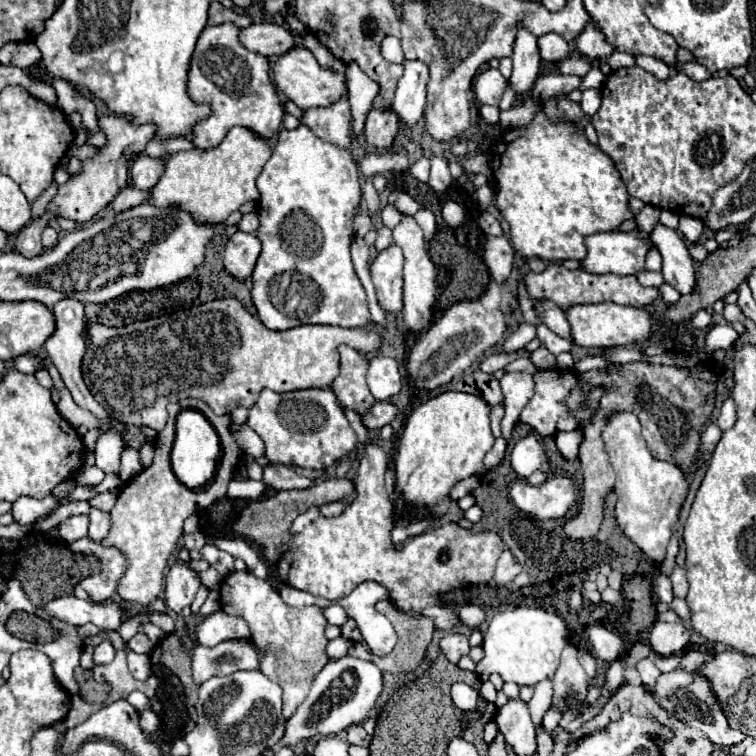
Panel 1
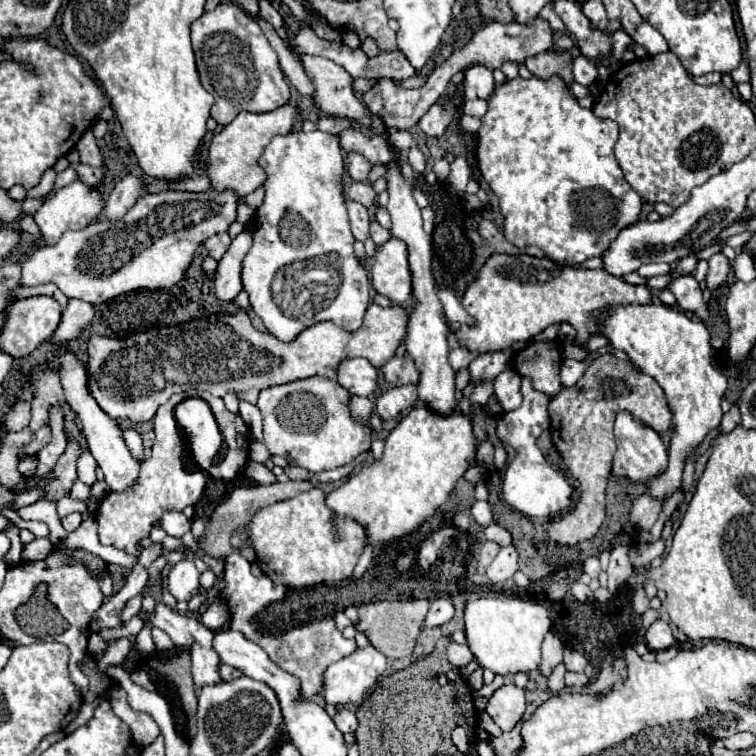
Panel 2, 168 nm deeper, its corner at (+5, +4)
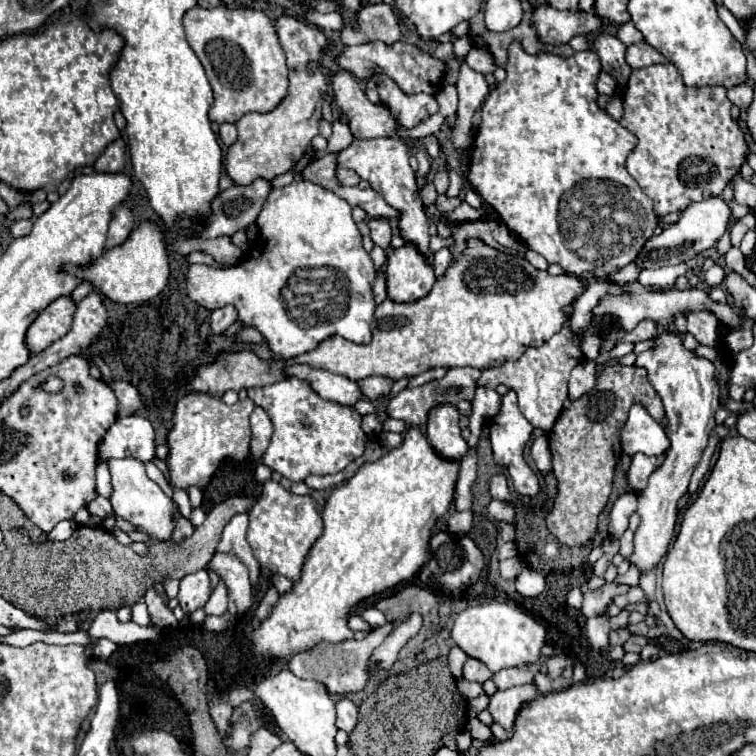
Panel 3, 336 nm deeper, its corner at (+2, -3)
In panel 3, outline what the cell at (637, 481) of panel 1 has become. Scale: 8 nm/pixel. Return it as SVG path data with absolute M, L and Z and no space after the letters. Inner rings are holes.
M638 403L632 405L620 439L626 455L662 455L670 447L670 439L666 437L664 427L656 419L652 419L650 413Z

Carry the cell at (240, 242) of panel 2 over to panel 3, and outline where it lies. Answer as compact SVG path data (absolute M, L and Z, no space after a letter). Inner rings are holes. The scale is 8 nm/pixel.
M234 305L220 307L220 309L216 309L216 311L210 315L210 329L212 329L212 333L220 335L220 333L224 333L236 319L238 319L238 314Z

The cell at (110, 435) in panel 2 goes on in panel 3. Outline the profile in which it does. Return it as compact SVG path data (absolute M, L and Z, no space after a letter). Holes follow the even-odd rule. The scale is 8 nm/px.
M110 459L110 473L112 473L112 487L114 493L110 497L112 509L118 517L126 519L134 525L136 531L142 531L150 537L150 541L168 541L174 533L174 527L180 519L180 509L174 499L170 499L158 483L154 483L146 471L144 463L134 459Z

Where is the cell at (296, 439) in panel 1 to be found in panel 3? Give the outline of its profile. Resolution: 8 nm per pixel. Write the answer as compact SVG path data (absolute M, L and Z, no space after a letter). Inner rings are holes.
M288 377L266 387L248 389L248 397L262 407L274 423L274 433L262 455L262 463L282 477L288 477L292 483L304 481L308 475L338 473L348 463L362 457L366 433L360 427L360 413L354 407L322 399L306 381Z

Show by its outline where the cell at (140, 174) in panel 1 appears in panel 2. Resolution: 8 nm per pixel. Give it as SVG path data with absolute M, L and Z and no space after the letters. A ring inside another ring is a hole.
M127 174L121 182L115 184L107 206L105 206L105 216L109 220L121 220L125 216L125 212L137 202L139 194L141 194L141 178L135 174Z

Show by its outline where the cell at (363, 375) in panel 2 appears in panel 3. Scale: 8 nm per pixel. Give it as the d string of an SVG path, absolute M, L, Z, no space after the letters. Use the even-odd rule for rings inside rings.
M294 363L284 371L284 375L308 381L310 387L314 387L314 391L318 395L322 395L322 399L330 399L330 401L340 403L340 405L352 407L362 397L356 381L346 379L342 375L334 375L334 373L324 371L324 369L314 369L310 365Z

